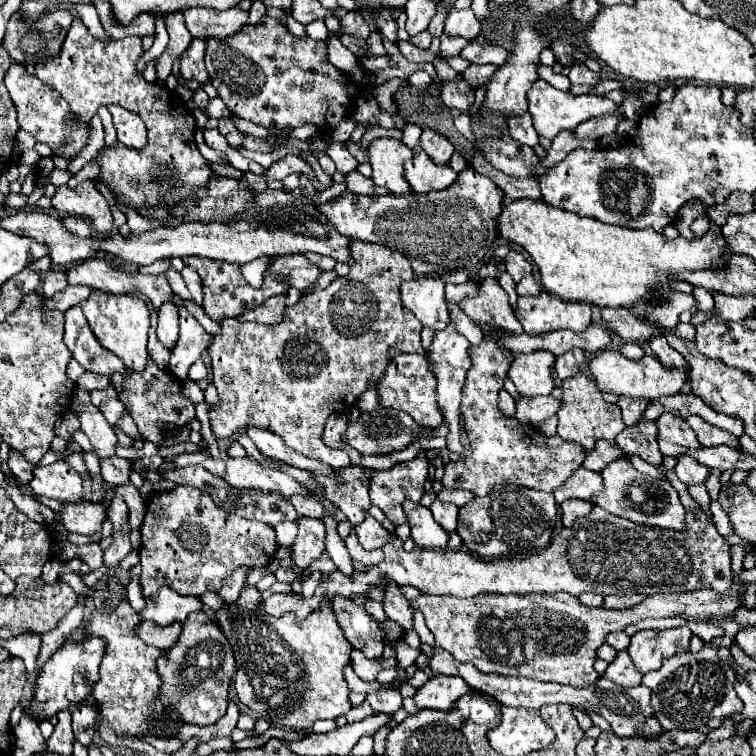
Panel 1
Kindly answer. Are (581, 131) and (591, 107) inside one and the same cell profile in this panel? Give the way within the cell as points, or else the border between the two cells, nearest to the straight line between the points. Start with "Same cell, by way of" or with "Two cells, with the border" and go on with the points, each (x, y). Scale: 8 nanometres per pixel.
Two cells, with the border (574, 130), (576, 129), (576, 127), (578, 127), (580, 123), (585, 123), (588, 119), (598, 118), (599, 116), (607, 115), (609, 112), (620, 110)

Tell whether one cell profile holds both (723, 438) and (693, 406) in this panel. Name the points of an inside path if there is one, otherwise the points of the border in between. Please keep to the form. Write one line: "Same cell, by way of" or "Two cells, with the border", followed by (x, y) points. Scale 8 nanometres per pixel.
Two cells, with the border (686, 420), (691, 416), (702, 417), (710, 425), (719, 427), (724, 431), (729, 431), (732, 435), (739, 438)

